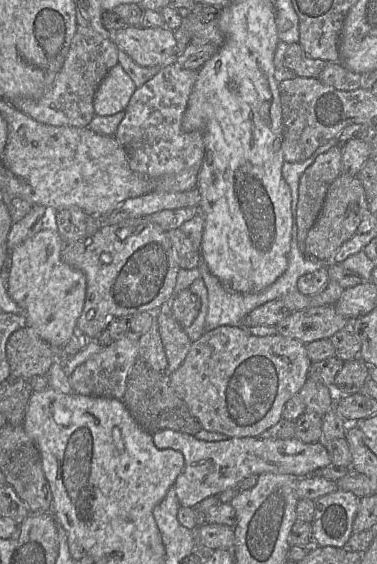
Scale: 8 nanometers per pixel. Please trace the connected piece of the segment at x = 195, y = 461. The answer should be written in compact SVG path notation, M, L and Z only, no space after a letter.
M163 430L153 434L153 441L159 449L174 449L184 456L184 469L174 485L180 506L183 507L194 508L204 499L218 496L252 475L274 473L302 478L331 465L328 451L321 442L304 443L297 438L280 440L244 437L207 442L189 434Z

